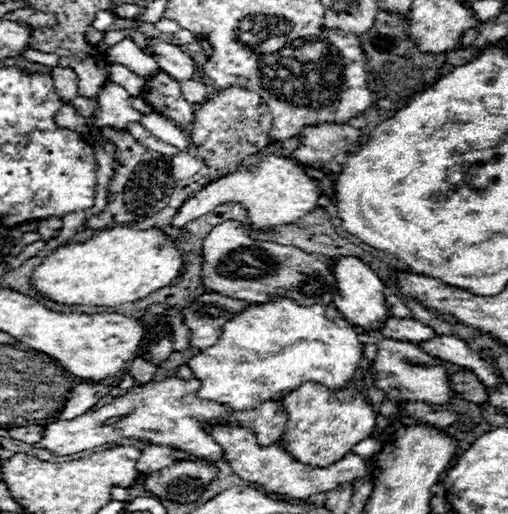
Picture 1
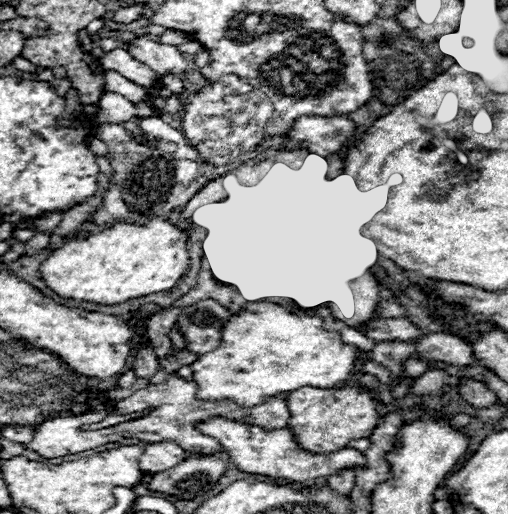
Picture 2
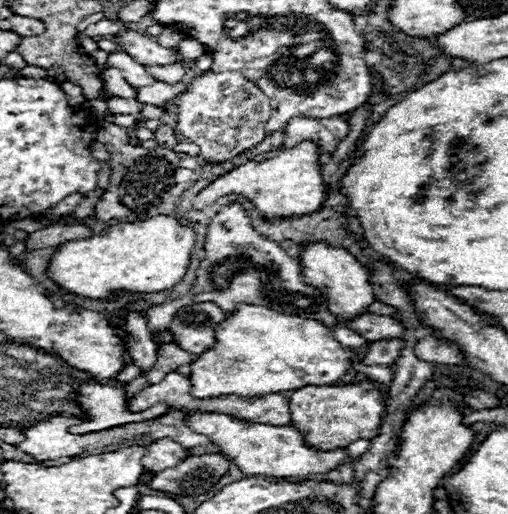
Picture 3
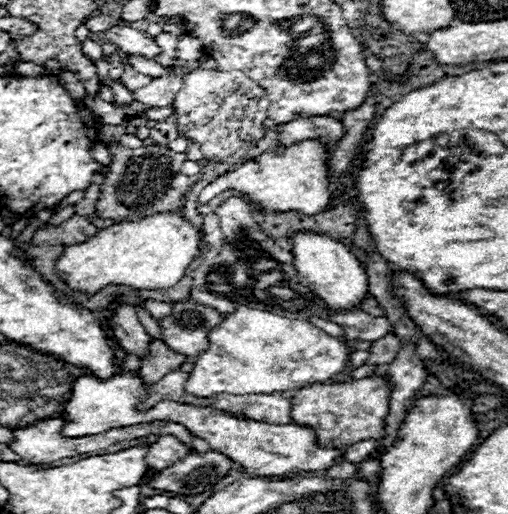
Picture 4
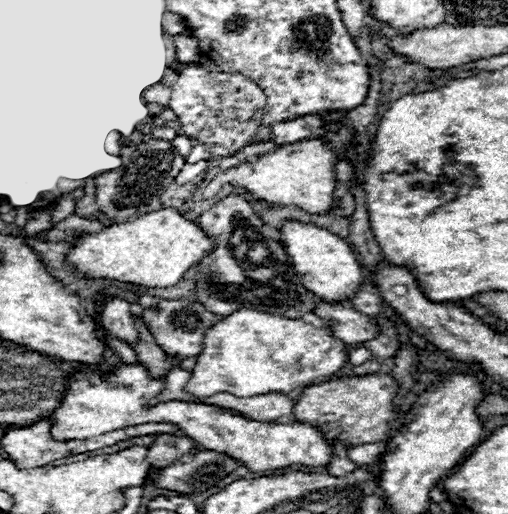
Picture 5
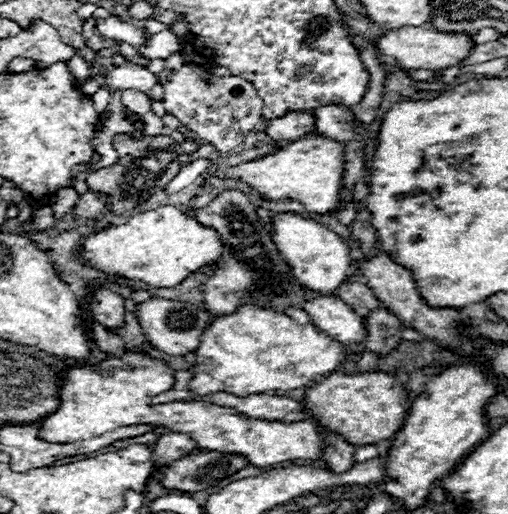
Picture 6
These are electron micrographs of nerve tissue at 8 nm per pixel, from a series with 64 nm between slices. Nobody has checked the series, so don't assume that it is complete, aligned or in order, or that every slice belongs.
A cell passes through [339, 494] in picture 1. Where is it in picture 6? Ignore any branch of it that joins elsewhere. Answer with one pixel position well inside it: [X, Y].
[340, 456]

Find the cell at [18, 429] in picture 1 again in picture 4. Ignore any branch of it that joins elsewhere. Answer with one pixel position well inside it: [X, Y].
[1, 434]

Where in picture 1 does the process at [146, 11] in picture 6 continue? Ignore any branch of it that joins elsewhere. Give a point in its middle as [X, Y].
[128, 11]

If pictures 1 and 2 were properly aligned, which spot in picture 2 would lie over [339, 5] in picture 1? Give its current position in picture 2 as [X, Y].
[342, 1]

